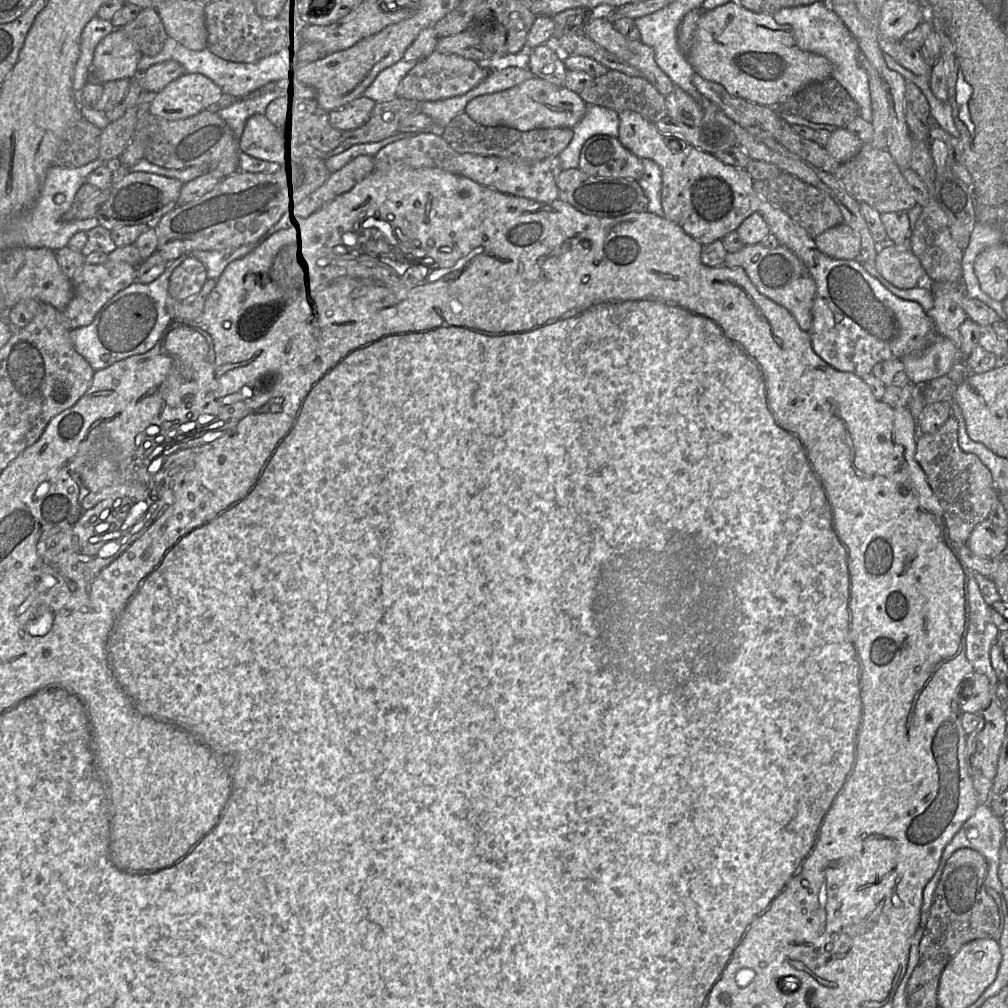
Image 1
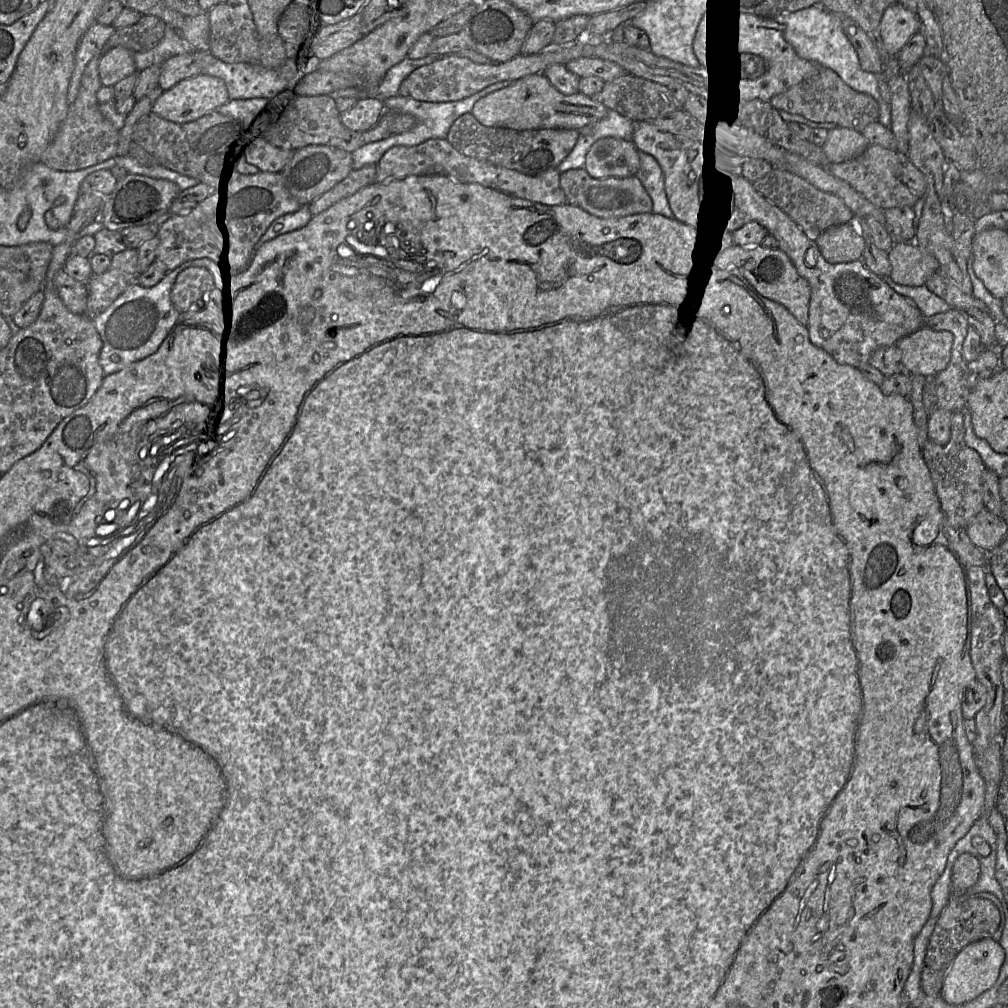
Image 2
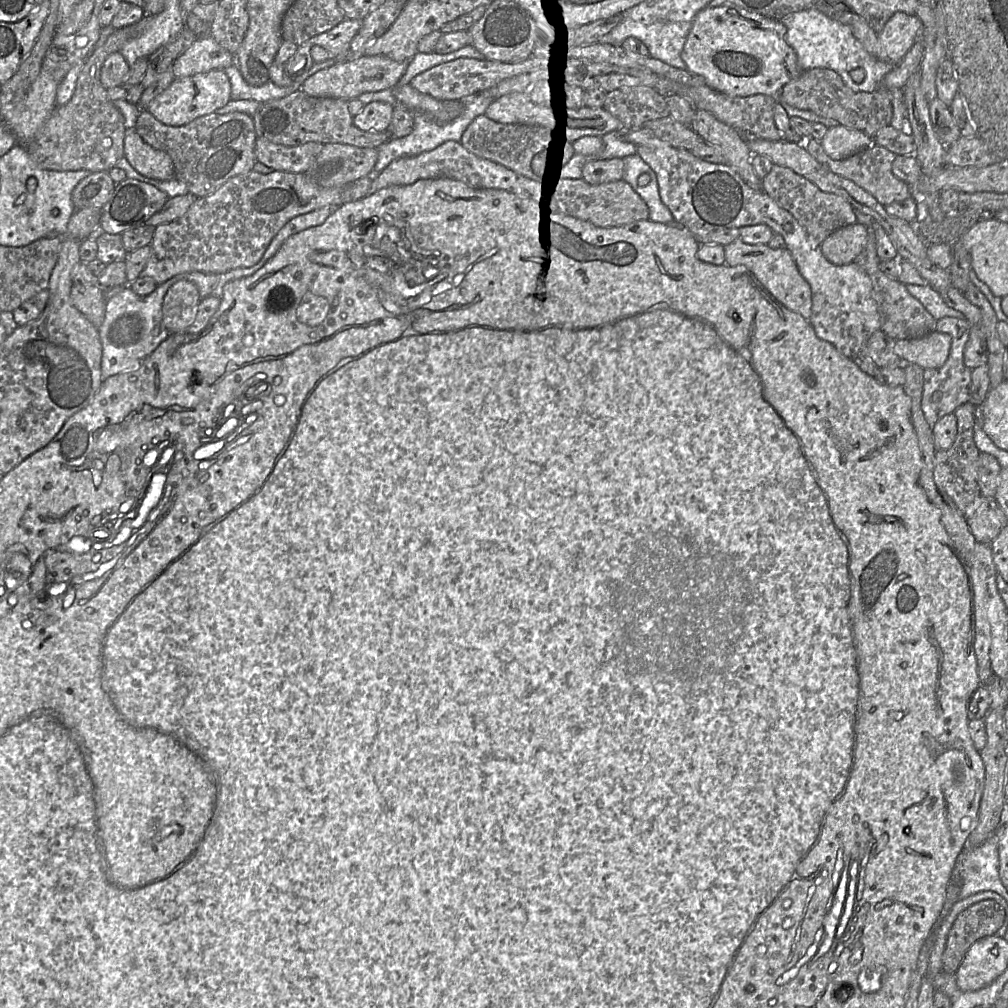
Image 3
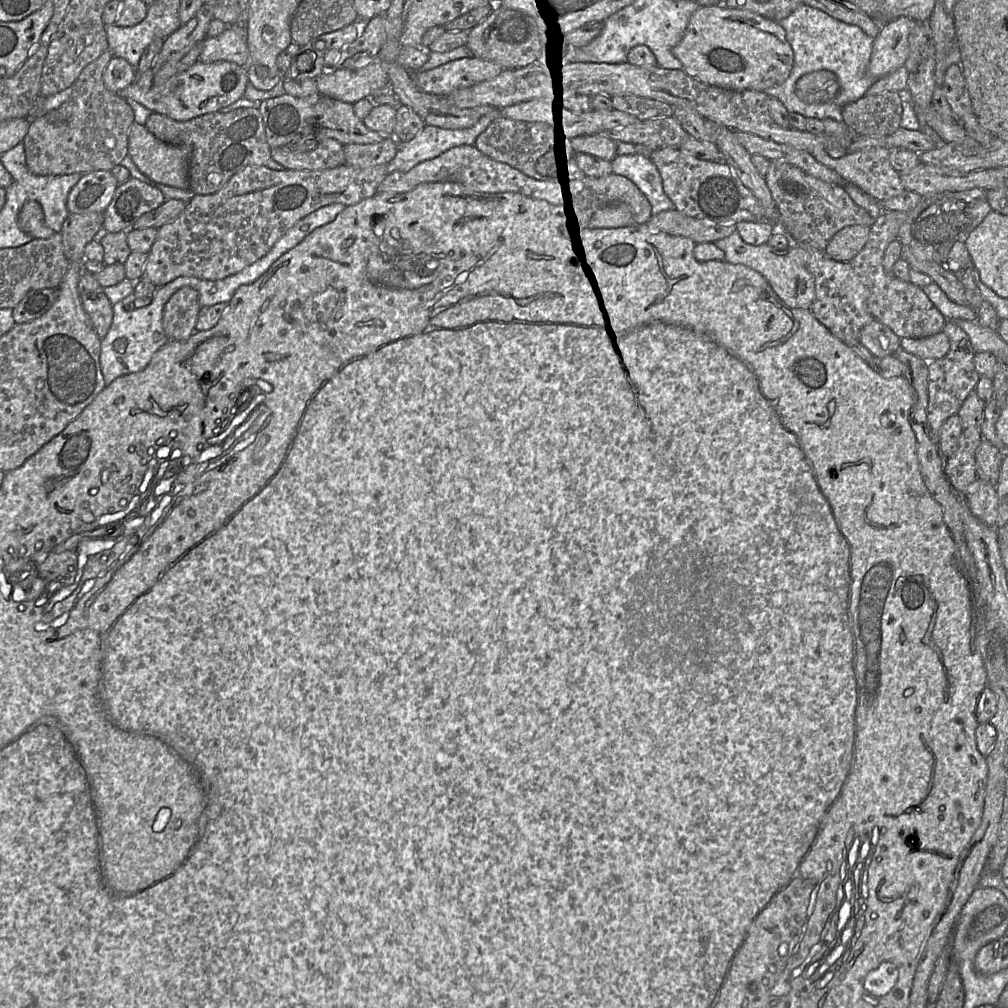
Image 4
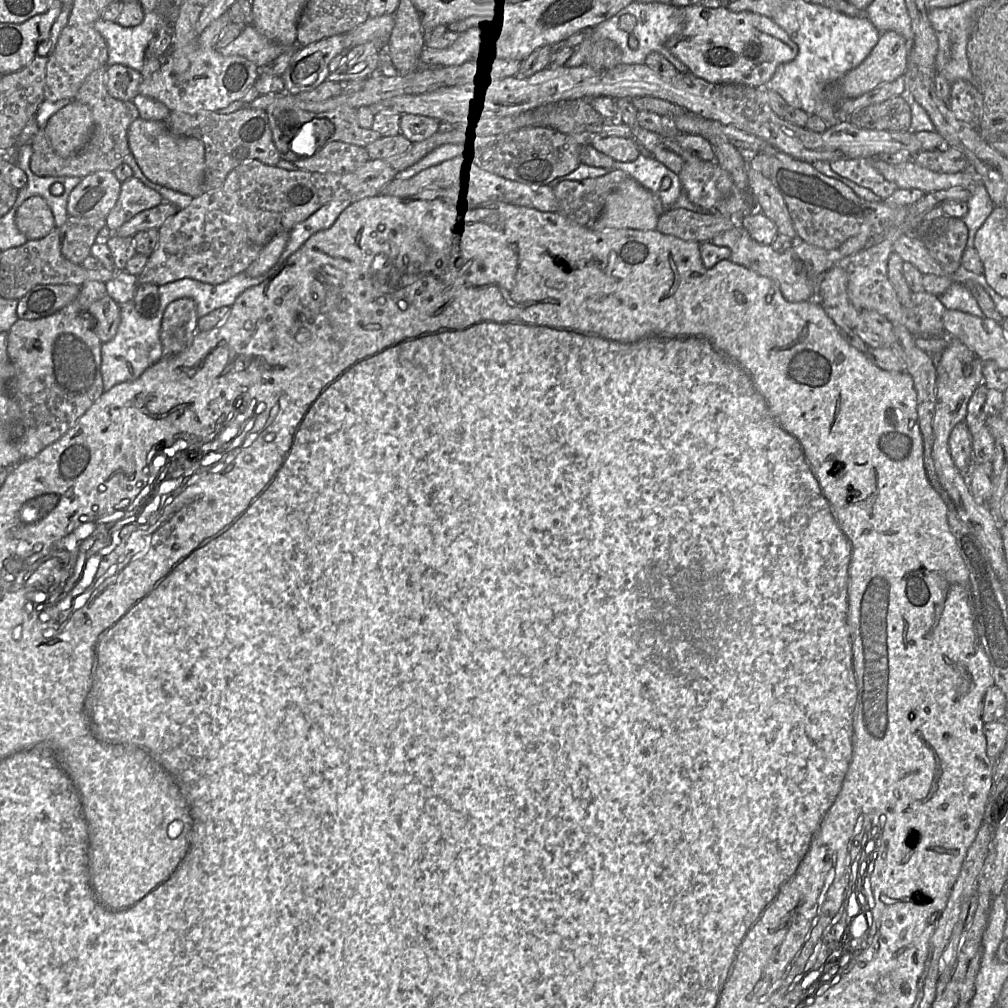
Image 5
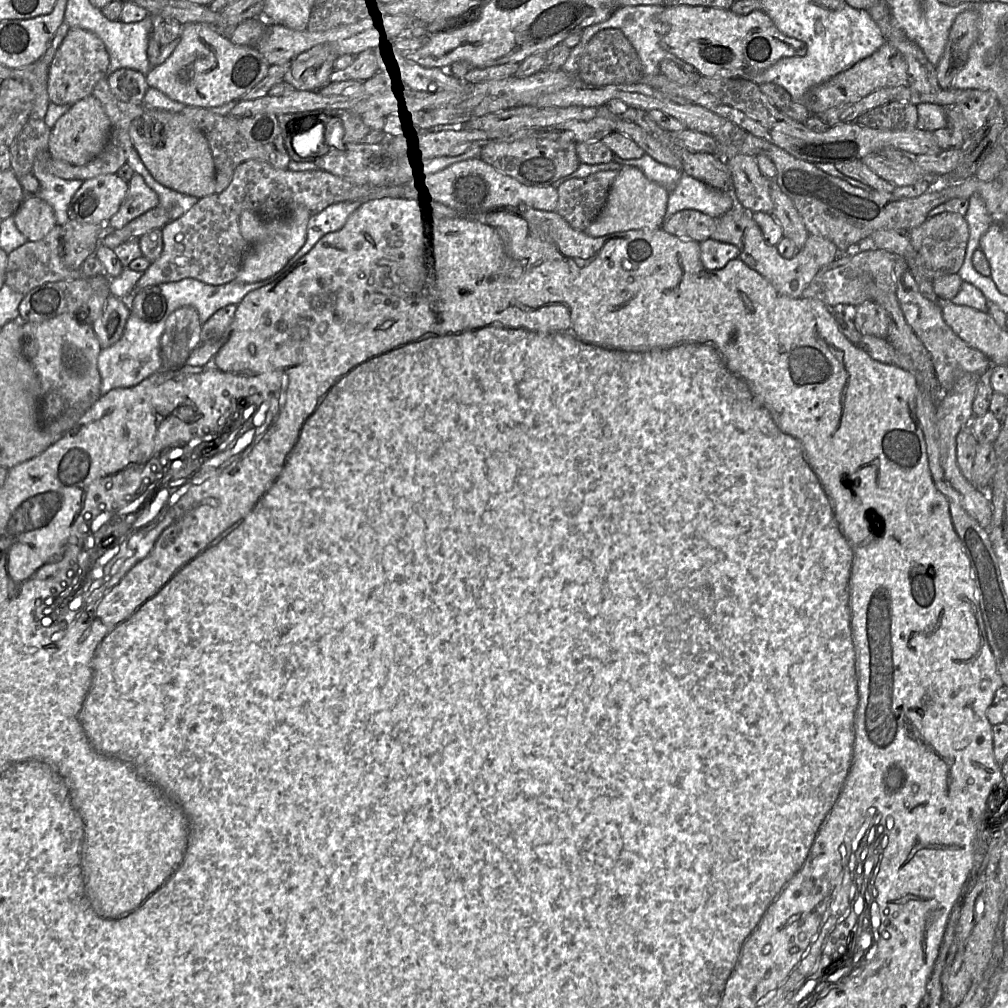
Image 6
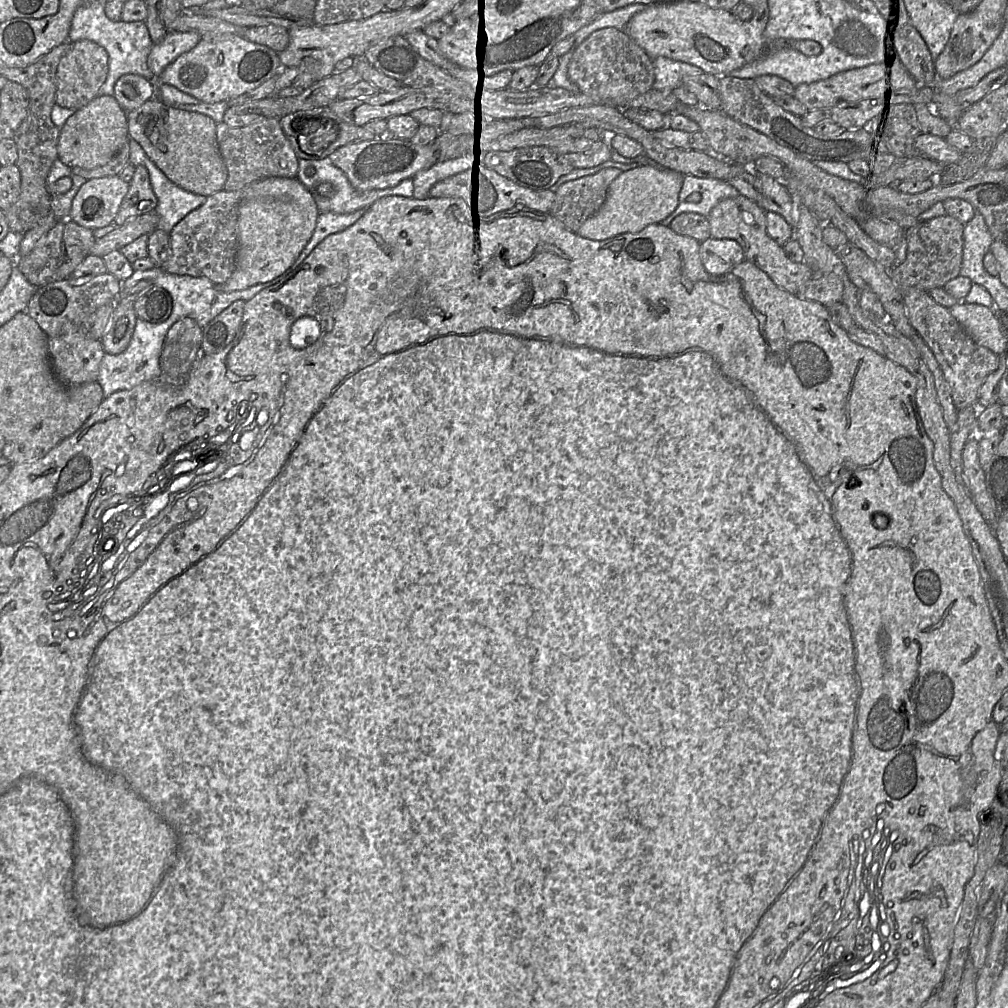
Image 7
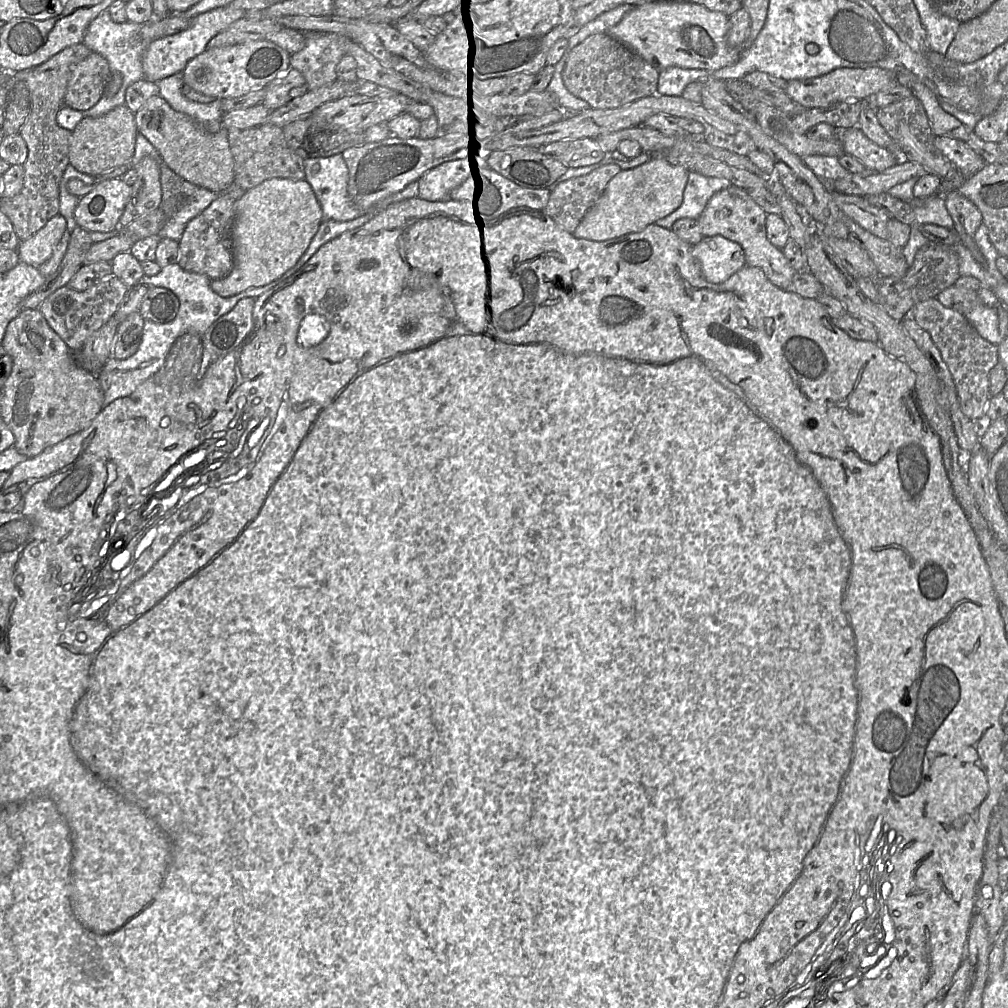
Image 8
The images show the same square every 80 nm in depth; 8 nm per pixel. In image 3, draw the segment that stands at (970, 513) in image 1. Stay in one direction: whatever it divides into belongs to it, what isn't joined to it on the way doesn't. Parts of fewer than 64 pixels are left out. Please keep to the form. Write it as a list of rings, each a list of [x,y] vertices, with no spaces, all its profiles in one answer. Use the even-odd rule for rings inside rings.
[[[969,401],[954,412],[957,419],[956,439],[949,449],[936,451],[934,457],[933,474],[935,483],[947,494],[961,512],[965,512],[974,500],[982,496],[978,481],[980,451],[974,442],[977,409],[978,407],[972,401]]]

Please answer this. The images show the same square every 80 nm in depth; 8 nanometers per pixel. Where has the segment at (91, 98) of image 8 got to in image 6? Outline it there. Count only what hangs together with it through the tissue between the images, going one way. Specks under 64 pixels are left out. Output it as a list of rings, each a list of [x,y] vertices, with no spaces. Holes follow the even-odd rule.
[[[70,28],[49,67],[47,92],[50,102],[56,105],[73,105],[92,95],[97,82],[107,78],[108,67],[109,54],[101,39],[90,31]]]

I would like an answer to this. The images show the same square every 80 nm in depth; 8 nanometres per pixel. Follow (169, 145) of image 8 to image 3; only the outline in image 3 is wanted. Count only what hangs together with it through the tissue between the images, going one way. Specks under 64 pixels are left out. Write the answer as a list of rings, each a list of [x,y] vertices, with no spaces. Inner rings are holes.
[[[134,128],[126,130],[124,155],[136,170],[147,177],[158,180],[171,180],[175,177],[171,157],[147,144]]]

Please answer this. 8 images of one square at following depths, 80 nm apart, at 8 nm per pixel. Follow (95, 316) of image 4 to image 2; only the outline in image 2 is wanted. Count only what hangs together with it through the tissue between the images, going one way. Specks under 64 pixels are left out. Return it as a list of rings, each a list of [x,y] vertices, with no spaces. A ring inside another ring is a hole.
[[[62,269],[54,277],[54,286],[69,311],[86,315],[88,299],[86,283],[76,281]]]

